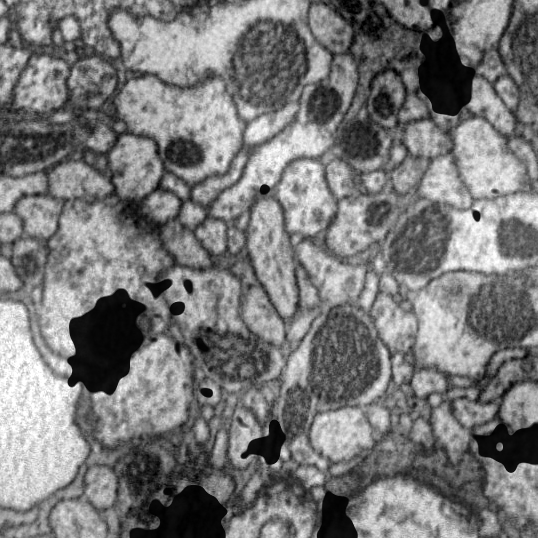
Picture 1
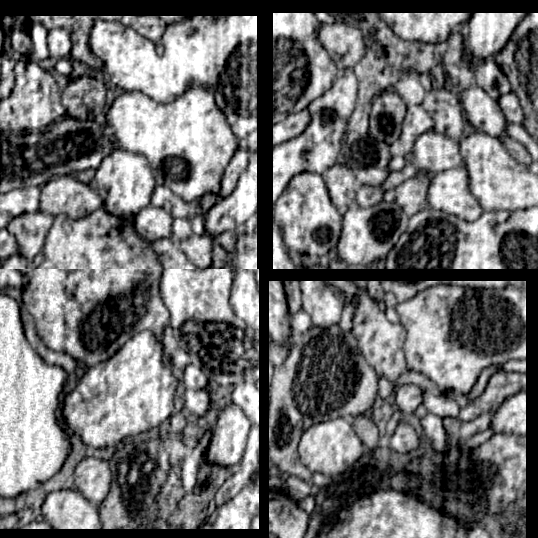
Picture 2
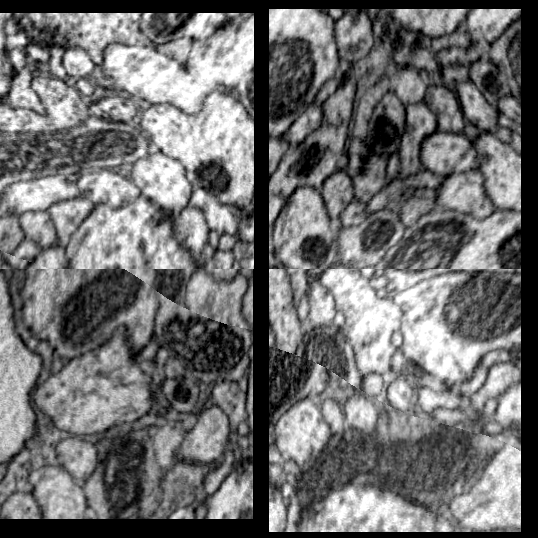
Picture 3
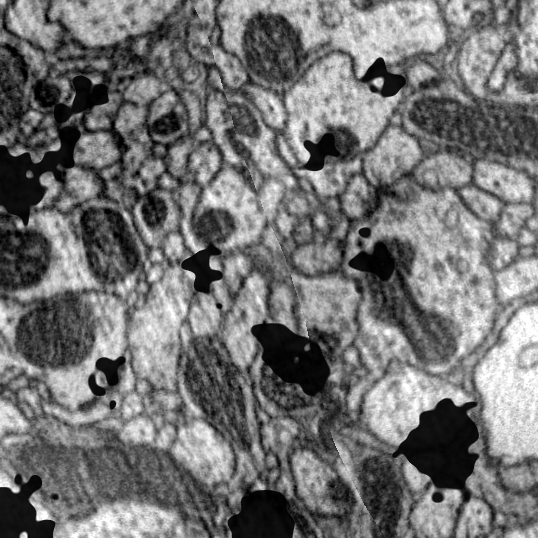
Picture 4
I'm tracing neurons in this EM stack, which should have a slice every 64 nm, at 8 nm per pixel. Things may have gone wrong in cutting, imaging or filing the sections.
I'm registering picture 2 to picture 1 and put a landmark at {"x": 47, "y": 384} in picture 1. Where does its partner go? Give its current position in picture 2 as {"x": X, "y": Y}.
{"x": 37, "y": 374}

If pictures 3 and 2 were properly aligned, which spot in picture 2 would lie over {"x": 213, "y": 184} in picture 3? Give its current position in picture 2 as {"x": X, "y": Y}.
{"x": 181, "y": 178}

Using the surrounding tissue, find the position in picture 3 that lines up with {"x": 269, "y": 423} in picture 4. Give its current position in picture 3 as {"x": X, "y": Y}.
{"x": 241, "y": 390}

